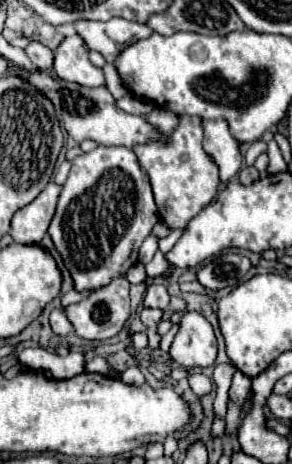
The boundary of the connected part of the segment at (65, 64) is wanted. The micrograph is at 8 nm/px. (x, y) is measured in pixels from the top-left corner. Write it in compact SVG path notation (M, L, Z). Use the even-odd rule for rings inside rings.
M77 33L65 37L59 43L59 47L55 49L53 67L57 75L65 81L73 81L83 87L105 85L103 71L89 61L89 47Z

